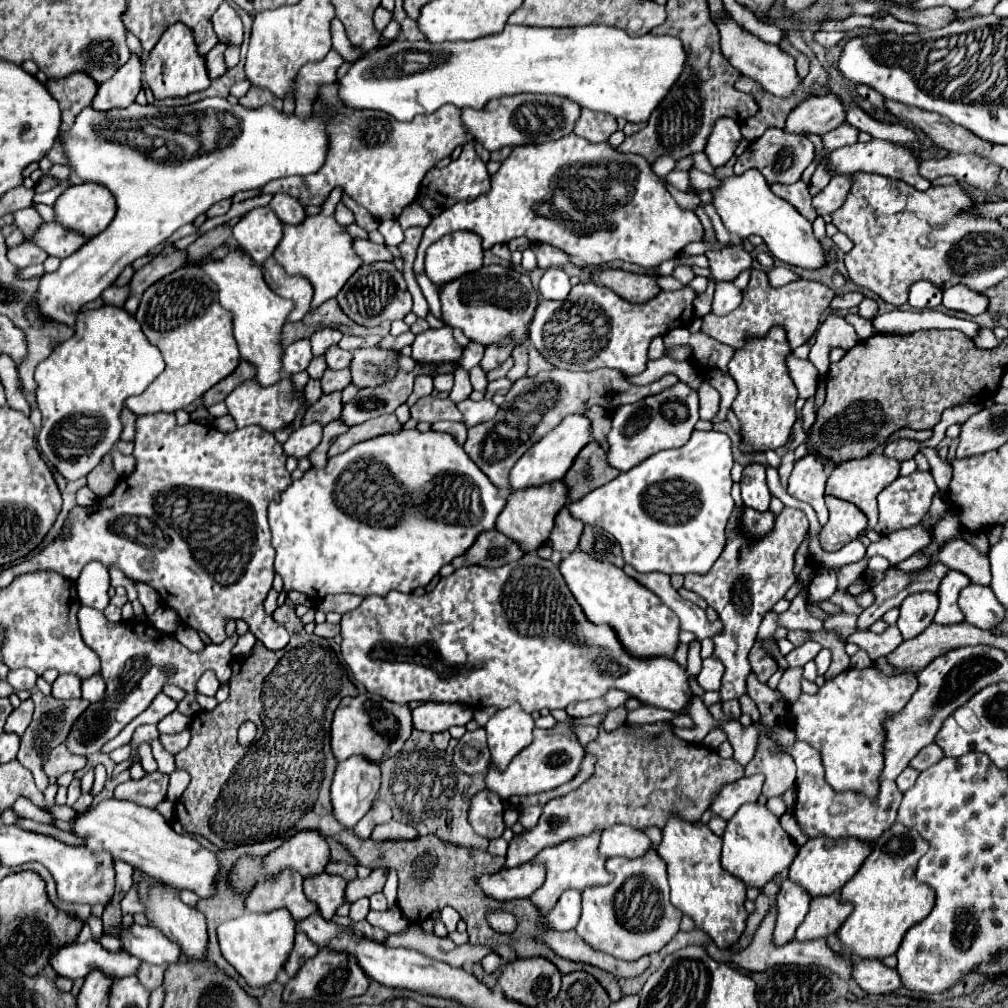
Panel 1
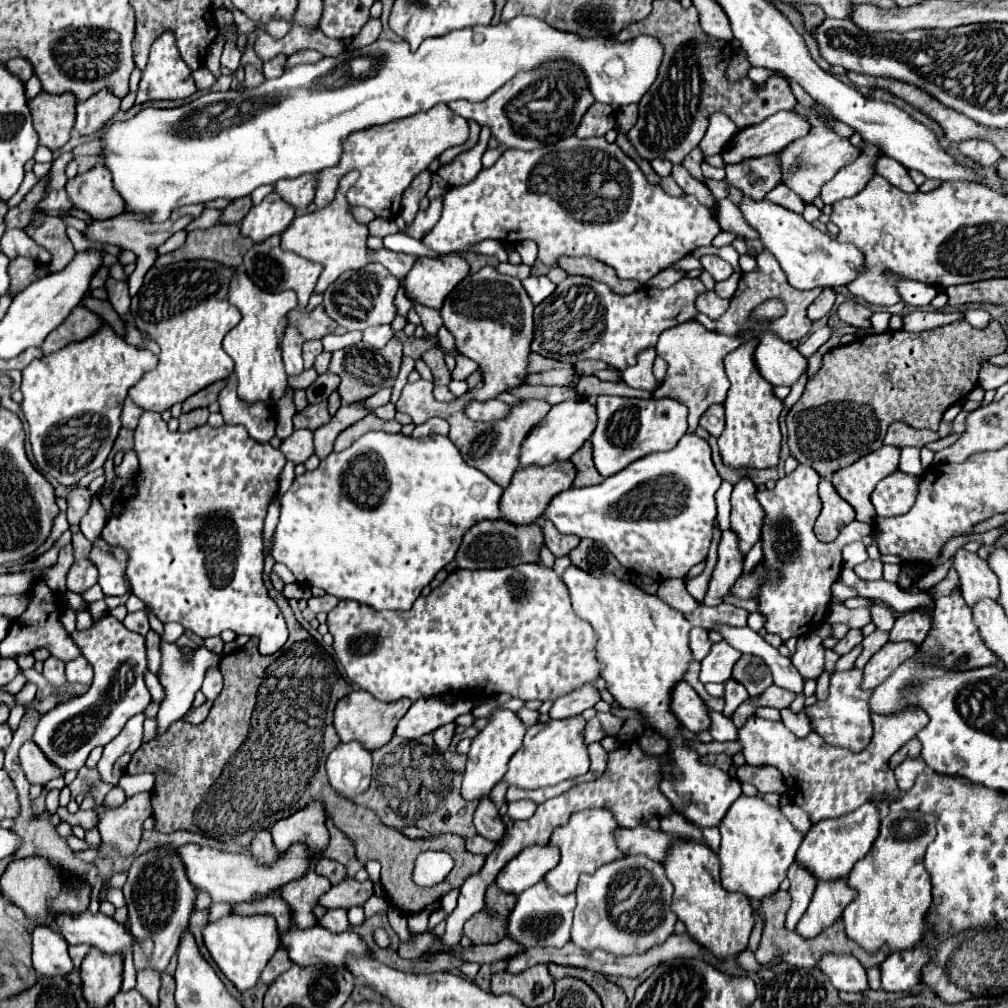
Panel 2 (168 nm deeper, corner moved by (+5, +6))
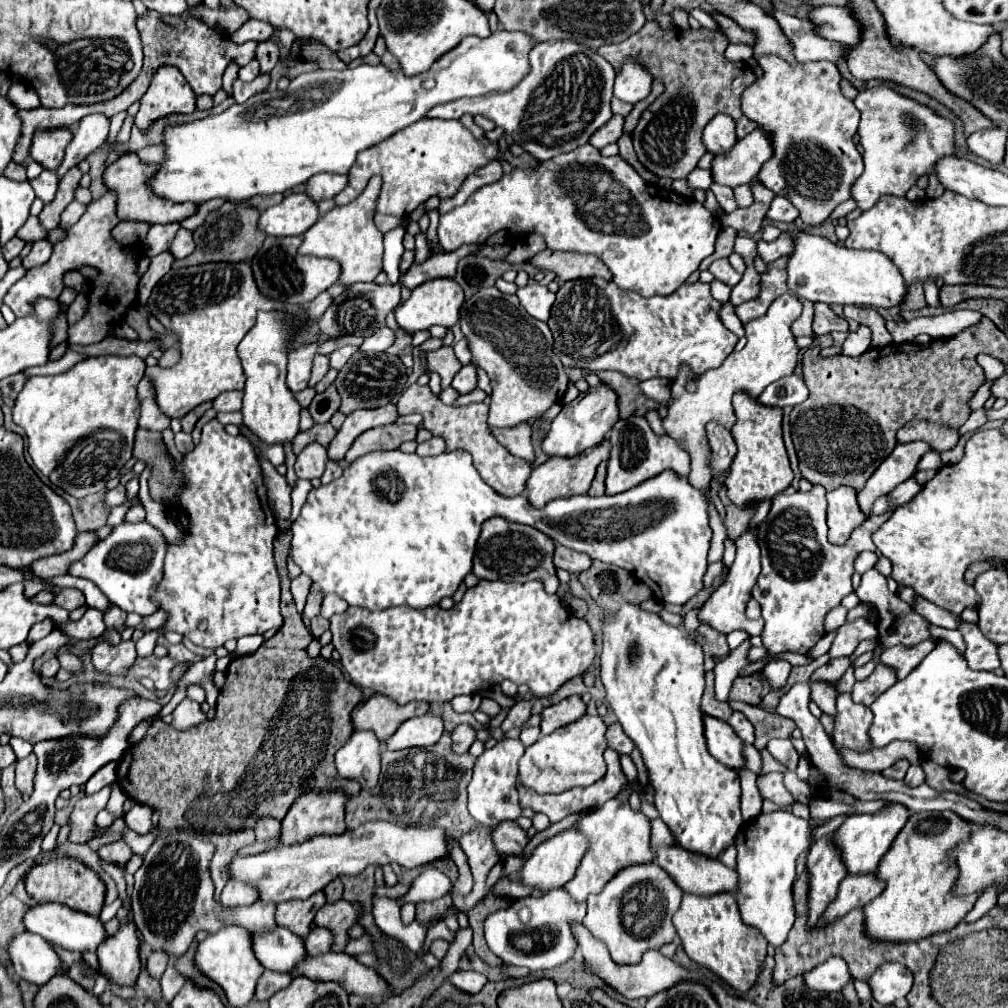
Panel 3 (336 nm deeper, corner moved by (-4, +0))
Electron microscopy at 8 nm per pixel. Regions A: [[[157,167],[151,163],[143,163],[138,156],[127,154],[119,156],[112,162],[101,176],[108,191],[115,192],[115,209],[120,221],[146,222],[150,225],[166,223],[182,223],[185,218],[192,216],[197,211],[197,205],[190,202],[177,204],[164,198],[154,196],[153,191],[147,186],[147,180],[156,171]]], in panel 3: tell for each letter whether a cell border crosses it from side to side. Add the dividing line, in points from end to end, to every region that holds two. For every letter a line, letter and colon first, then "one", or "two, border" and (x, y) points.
A: one

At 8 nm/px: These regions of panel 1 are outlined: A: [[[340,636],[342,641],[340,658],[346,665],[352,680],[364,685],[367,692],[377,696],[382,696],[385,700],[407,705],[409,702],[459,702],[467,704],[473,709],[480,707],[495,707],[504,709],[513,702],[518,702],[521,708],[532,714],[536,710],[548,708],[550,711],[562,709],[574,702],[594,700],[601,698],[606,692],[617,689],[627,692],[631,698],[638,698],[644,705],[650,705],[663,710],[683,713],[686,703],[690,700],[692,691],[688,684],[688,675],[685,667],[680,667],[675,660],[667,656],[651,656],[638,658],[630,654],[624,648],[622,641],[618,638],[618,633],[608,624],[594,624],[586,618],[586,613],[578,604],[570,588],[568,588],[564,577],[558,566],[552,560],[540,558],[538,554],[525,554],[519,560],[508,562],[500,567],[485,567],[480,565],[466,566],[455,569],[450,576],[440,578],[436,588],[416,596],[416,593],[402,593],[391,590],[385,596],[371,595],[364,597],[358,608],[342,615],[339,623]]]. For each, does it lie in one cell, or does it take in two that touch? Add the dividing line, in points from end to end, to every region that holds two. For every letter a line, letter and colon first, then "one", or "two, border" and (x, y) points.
A: one

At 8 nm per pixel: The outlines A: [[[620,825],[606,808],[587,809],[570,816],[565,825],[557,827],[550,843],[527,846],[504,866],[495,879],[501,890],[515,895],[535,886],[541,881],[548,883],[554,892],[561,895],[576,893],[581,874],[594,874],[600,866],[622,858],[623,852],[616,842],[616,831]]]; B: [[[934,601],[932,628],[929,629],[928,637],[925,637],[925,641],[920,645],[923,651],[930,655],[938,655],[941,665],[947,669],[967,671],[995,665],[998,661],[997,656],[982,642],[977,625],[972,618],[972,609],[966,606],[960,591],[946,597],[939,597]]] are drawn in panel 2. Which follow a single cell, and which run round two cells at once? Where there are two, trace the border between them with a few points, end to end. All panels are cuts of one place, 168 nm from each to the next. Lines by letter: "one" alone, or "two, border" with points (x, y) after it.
A: two, border (549, 844), (557, 848), (559, 859), (556, 865), (544, 876), (544, 880)
B: one

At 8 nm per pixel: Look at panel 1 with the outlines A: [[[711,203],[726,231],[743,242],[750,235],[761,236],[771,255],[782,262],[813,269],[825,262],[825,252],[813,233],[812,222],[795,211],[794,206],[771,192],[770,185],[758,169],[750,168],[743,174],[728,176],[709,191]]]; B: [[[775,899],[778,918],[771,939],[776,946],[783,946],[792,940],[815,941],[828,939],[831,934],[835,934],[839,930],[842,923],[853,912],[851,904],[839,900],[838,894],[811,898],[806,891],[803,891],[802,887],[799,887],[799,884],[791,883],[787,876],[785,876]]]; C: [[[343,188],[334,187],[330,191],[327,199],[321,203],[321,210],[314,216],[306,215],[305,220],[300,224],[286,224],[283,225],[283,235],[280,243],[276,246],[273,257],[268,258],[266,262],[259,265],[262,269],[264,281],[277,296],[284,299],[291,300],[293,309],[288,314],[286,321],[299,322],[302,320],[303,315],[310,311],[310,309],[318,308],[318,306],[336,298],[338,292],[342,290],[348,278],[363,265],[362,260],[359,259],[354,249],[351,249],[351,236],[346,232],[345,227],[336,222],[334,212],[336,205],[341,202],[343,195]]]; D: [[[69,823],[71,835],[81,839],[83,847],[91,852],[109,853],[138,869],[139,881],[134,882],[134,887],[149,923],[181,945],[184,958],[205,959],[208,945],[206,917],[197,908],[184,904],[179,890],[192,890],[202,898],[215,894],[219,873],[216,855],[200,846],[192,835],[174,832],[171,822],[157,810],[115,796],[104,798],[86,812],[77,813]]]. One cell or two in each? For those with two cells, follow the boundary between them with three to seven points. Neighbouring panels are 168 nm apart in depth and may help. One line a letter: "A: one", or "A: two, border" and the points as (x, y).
A: one
B: two, border (811, 898), (808, 911), (794, 932), (795, 939)
C: two, border (272, 257), (287, 273), (302, 275), (309, 282), (313, 290), (311, 308)
D: two, border (140, 872), (162, 879), (178, 891)

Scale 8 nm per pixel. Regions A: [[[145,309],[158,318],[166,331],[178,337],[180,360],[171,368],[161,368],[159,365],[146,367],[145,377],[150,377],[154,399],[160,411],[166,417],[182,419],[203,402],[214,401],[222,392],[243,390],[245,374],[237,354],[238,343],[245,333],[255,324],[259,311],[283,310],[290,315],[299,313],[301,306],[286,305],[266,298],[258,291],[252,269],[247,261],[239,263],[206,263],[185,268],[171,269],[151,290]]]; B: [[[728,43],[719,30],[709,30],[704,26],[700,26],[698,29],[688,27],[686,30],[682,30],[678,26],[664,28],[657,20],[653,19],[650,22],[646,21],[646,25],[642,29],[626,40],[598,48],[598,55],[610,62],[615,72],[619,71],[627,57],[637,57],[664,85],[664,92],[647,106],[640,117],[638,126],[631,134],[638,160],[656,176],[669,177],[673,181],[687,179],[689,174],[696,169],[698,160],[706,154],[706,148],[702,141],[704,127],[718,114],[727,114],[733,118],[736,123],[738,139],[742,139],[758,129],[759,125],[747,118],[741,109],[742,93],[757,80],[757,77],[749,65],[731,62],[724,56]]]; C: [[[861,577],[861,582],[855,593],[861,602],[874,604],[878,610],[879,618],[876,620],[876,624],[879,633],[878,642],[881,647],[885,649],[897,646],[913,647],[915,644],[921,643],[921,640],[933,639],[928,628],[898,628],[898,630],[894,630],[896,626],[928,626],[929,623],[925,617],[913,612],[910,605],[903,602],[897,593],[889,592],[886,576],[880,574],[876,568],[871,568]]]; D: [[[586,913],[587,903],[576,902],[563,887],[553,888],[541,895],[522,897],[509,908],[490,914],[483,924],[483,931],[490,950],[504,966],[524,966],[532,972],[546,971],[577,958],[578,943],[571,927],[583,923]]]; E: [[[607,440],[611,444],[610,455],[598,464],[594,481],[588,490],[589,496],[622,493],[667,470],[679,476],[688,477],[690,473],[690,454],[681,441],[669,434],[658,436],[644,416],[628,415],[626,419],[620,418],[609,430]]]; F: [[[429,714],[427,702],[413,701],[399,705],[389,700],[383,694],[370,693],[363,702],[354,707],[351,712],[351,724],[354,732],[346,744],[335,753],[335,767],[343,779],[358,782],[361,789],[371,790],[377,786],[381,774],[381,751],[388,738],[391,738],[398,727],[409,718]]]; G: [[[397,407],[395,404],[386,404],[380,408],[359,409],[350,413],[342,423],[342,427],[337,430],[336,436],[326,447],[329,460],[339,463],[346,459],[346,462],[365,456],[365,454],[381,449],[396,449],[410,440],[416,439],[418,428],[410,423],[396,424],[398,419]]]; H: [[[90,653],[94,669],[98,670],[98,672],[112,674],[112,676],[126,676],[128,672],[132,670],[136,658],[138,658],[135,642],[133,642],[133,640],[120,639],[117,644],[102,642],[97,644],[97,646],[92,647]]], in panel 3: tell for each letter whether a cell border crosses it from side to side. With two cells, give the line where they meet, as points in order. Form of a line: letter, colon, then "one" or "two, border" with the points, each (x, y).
A: one
B: one
C: one
D: one
E: two, border (606, 460), (605, 476), (605, 492)
F: two, border (355, 731), (369, 729), (382, 745)
G: two, border (394, 423), (377, 425), (366, 429), (345, 451), (345, 458)
H: one

